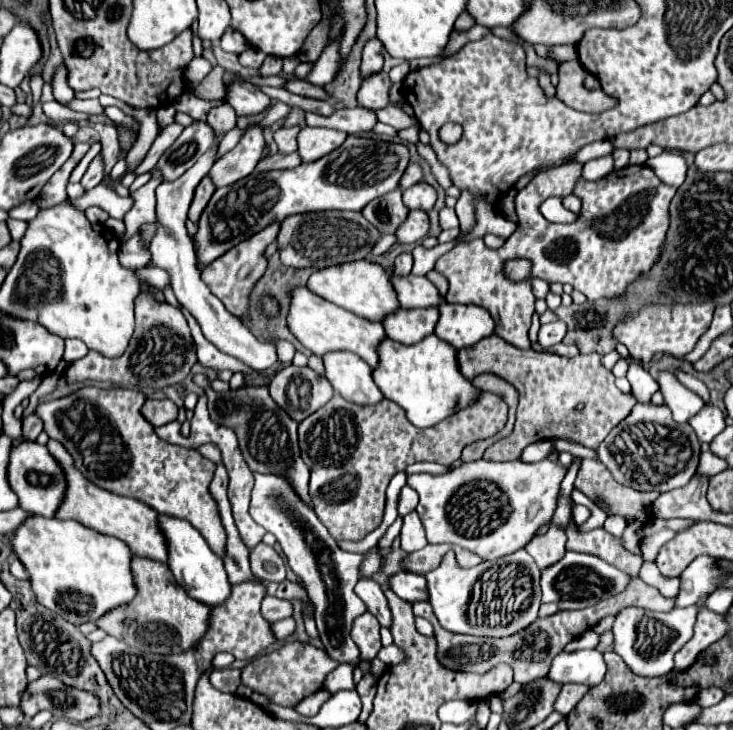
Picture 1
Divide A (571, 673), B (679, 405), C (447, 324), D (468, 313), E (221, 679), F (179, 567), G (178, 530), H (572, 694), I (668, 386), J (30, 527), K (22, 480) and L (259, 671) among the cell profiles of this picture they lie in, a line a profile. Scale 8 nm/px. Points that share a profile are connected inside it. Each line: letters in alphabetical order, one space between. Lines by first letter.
A
B I
C D
E
F G
H
J
K
L

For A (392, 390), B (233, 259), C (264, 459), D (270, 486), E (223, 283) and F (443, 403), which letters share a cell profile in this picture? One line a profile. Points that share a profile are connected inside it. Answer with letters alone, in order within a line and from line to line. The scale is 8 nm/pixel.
A F
B E
C
D

